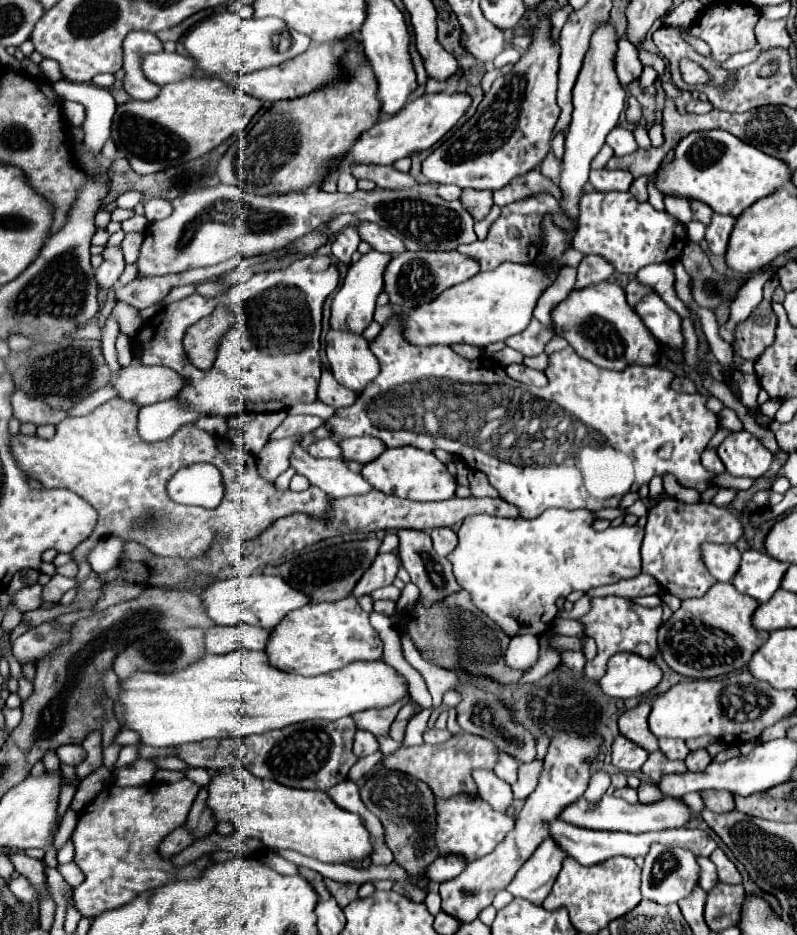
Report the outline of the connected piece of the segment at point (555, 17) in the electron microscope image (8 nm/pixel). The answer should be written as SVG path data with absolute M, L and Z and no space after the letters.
M570 5L568 7L564 7L564 9L558 9L556 13L552 13L550 15L550 19L552 19L552 25L554 25L554 35L558 35L560 33L560 29L562 29L562 25L566 23L566 19L568 19L568 13L570 13Z

